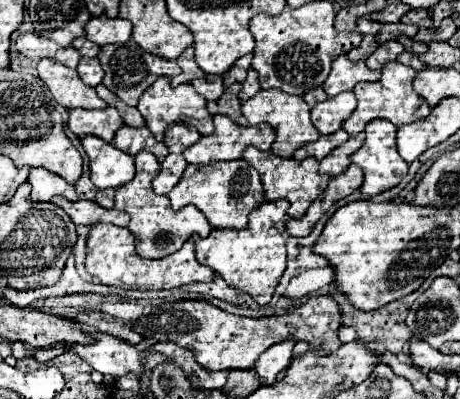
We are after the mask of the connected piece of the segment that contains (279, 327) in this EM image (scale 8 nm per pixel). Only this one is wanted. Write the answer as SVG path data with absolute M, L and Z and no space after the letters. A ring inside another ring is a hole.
M311 297L305 305L297 307L293 313L281 317L263 317L249 319L225 313L213 307L207 301L175 301L169 309L157 309L145 317L139 317L133 323L143 339L155 341L173 341L183 349L193 351L195 361L207 371L231 371L231 369L253 369L257 357L267 351L271 345L281 341L307 341L309 349L315 349L319 355L333 355L341 341L337 329L341 325L341 315L337 303L327 297ZM323 349L323 351L319 351Z

